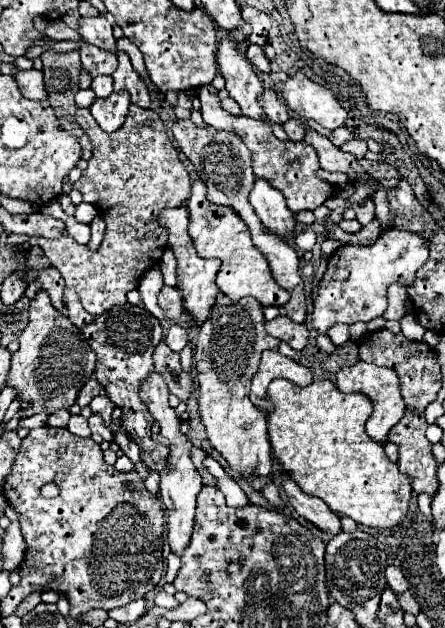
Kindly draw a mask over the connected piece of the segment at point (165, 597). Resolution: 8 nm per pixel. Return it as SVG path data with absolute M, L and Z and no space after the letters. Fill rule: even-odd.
M162 590L162 592L158 592L158 594L154 596L154 604L160 606L160 608L168 608L168 610L172 610L172 608L178 606L178 600L176 600L172 594L166 594L166 592Z

